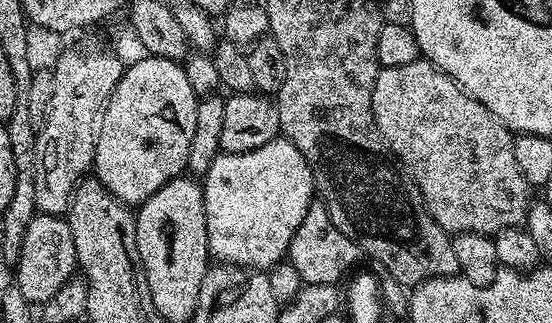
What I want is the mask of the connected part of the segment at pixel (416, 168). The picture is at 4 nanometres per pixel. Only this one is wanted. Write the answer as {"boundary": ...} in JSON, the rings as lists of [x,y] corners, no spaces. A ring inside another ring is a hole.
{"boundary":[[[421,58],[410,62],[410,66],[381,68],[372,91],[372,109],[376,128],[392,155],[416,183],[424,199],[424,209],[442,230],[449,234],[477,232],[495,237],[503,228],[518,228],[527,221],[534,192],[526,178],[522,178],[518,162],[514,162],[513,133],[436,65]]]}

